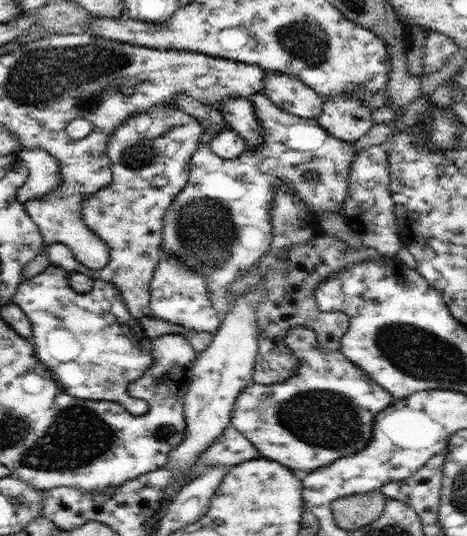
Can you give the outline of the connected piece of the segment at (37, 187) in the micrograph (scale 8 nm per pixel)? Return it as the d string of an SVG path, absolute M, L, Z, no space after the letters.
M41 148L21 149L16 158L27 166L29 177L17 191L20 203L27 203L47 193L53 193L61 185L57 160Z

